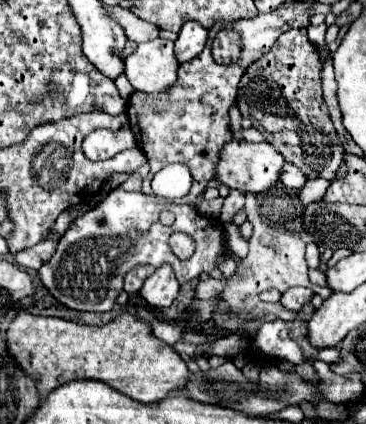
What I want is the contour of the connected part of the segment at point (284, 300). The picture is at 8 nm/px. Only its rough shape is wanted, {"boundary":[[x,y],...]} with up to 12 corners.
{"boundary":[[293,287],[279,303],[289,311],[299,311],[311,301],[311,289]]}

